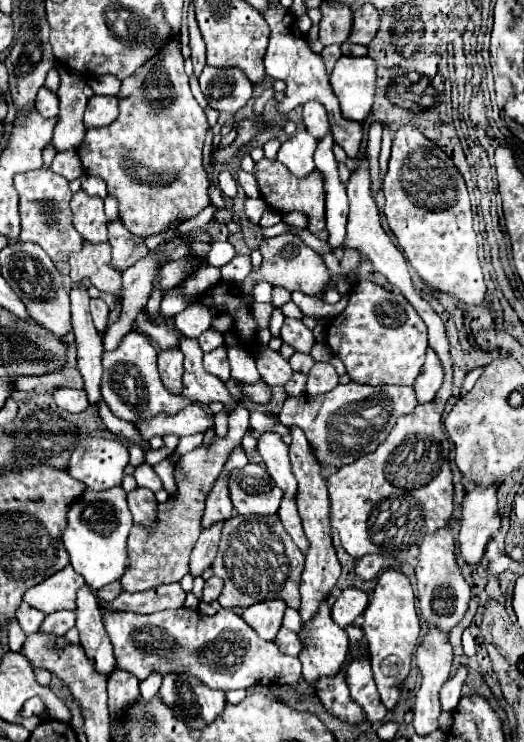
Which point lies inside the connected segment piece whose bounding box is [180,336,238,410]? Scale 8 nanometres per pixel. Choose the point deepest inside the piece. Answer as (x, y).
(199, 385)

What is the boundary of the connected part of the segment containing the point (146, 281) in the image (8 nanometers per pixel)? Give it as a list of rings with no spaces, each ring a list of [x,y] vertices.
[[[146,256],[128,270],[124,270],[124,300],[122,300],[122,314],[116,324],[112,324],[104,336],[104,348],[112,350],[120,342],[120,338],[132,330],[132,320],[138,316],[138,310],[148,302],[150,288],[152,288],[152,274],[158,260],[154,256]]]

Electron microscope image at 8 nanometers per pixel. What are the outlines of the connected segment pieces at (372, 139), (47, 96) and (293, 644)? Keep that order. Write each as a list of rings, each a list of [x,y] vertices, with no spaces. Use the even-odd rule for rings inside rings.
[[[372,122],[368,128],[368,160],[370,160],[370,176],[372,176],[372,194],[376,196],[380,192],[380,178],[378,178],[378,152],[380,152],[380,140],[382,140],[382,126],[380,122]]]
[[[40,88],[38,96],[36,96],[36,110],[44,118],[54,118],[56,110],[58,110],[58,96],[46,88]]]
[[[284,626],[278,630],[278,634],[276,634],[276,638],[272,642],[278,646],[278,650],[282,654],[288,654],[288,656],[298,656],[300,650],[302,650],[300,640],[296,638],[296,634],[290,632],[290,630],[286,630]]]

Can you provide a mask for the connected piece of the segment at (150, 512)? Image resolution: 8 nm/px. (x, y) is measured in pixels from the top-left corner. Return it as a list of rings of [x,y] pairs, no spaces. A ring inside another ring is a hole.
[[[144,487],[128,492],[128,506],[134,518],[136,526],[144,526],[150,534],[156,530],[156,518],[158,518],[158,502],[154,493]]]

